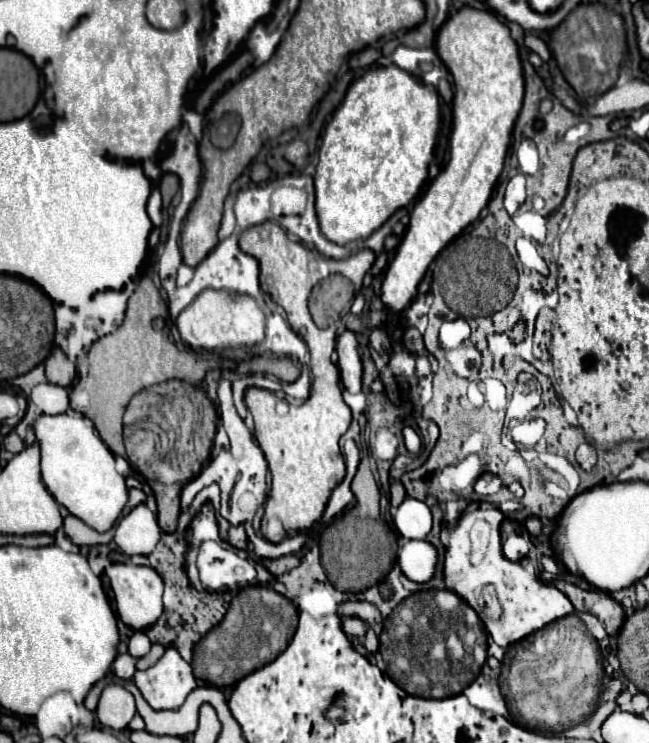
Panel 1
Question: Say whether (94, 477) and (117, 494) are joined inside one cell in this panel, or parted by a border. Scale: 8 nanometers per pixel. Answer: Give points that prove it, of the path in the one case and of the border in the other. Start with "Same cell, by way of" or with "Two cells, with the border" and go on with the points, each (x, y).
Same cell, by way of (106, 487)

